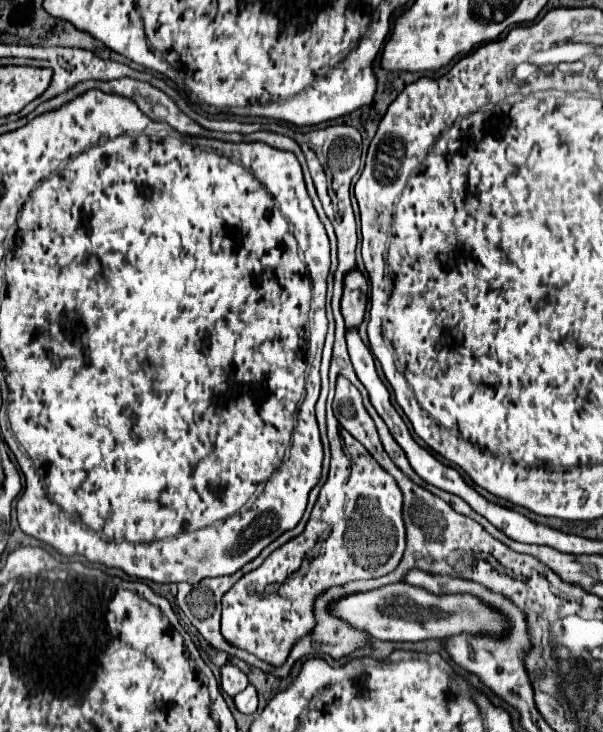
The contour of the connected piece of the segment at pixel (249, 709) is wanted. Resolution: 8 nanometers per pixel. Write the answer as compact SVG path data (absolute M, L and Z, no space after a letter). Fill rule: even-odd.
M250 684L242 694L238 694L238 696L234 698L234 704L236 704L236 708L238 708L242 714L254 714L256 708L258 708L256 688Z

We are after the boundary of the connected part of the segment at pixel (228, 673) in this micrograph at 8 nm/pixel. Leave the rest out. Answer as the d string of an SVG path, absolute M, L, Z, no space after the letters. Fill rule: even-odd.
M226 664L222 668L222 690L228 694L228 696L236 696L238 692L242 692L244 688L248 686L248 678L242 670L238 670L236 666L232 664Z

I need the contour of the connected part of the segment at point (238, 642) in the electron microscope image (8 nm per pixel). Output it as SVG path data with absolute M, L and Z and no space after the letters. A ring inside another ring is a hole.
M330 404L326 410L326 424L332 450L330 472L304 534L298 534L274 550L262 566L244 574L222 598L222 636L226 636L232 646L275 667L283 665L294 644L312 632L316 623L316 596L352 580L390 574L400 564L406 547L402 490L396 480L338 424ZM350 496L358 496L352 512ZM248 582L256 582L256 598L248 598Z

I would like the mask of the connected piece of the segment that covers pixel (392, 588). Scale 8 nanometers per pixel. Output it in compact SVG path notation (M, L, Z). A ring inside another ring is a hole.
M390 584L386 588L352 594L340 600L334 608L338 616L348 620L354 628L368 630L372 638L392 640L392 642L418 642L428 638L448 638L458 632L486 632L498 636L506 624L502 624L502 616L494 616L482 600L476 596L436 596L428 590L414 588L410 584Z

